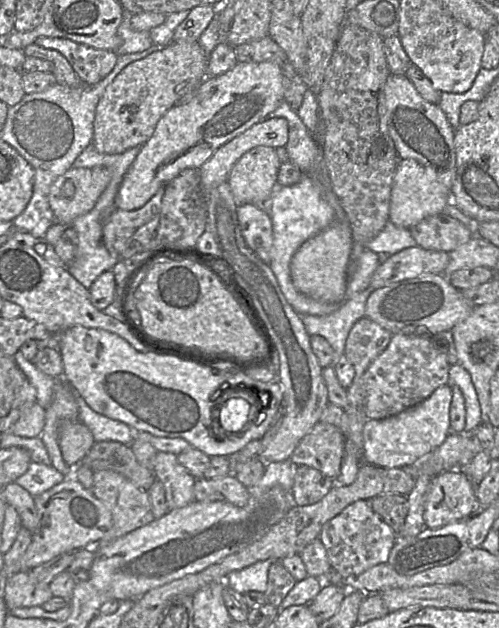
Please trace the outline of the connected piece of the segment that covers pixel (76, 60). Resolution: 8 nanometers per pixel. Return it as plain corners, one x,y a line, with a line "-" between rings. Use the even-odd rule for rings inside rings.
42,36
34,43
61,53
87,85
94,85
105,78
118,58
118,54
112,50
94,48
66,38

